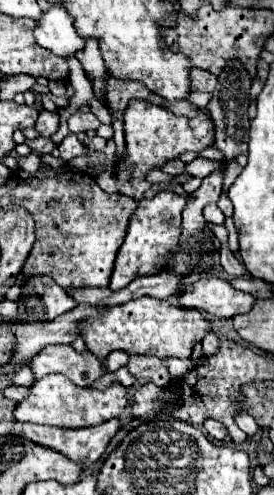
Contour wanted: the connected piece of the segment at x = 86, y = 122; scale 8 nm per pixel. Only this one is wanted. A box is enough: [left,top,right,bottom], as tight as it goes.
[68,112,100,134]

